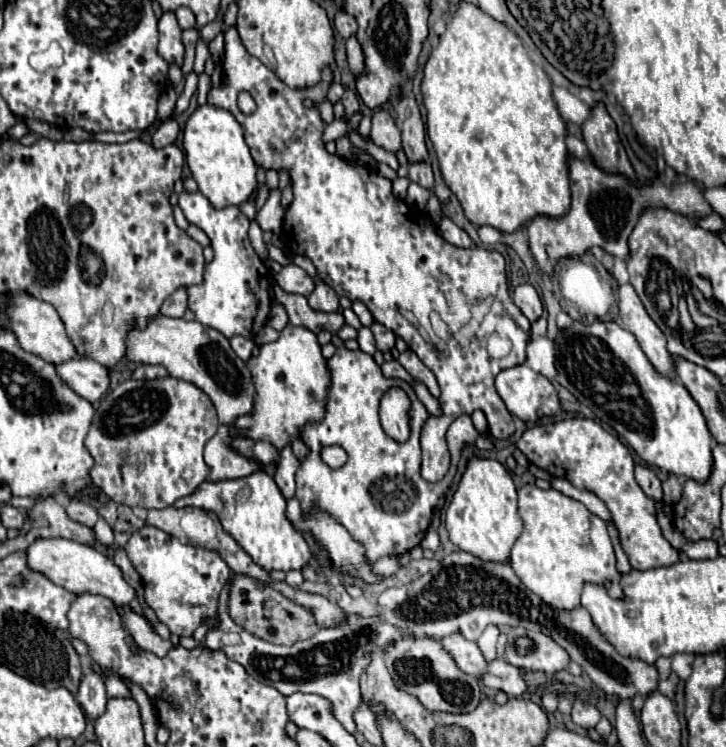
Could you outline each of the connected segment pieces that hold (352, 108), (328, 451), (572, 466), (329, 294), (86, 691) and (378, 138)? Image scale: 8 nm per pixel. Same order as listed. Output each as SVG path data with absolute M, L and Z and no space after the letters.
M346 89L346 91L344 91L344 95L342 95L342 103L344 103L344 107L346 107L346 117L350 117L352 113L356 113L356 111L360 109L356 91L352 91L352 89Z
M331 446L322 449L322 460L331 468L339 468L347 461L347 454L340 446Z
M586 417L562 419L550 425L530 427L522 433L516 447L528 457L528 461L552 477L568 479L574 487L592 491L600 497L616 523L622 539L622 547L630 559L632 569L668 567L680 559L680 553L664 539L656 521L654 501L640 489L634 479L634 461L630 451L618 437L610 435L602 425Z
M316 283L314 291L308 295L308 305L316 311L338 311L338 295L326 283Z
M94 671L84 675L76 699L78 699L78 703L84 709L88 719L92 719L92 721L98 719L102 715L102 711L106 711L106 703L108 703L106 687L104 687L102 677L96 675Z
M376 109L372 115L372 131L370 137L376 145L384 147L390 153L396 153L402 143L400 143L400 131L396 127L394 117L388 113L388 109Z

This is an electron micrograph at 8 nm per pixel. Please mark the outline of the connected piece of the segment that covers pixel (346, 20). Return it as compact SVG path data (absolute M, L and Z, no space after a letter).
M338 11L336 19L334 19L334 27L340 33L342 39L348 39L352 35L356 35L356 19L352 15L348 15L346 11Z

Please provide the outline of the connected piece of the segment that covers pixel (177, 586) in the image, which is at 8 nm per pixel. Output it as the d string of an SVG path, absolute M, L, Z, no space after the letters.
M146 525L130 537L126 553L142 577L146 603L156 611L170 633L190 637L202 623L202 607L210 607L210 611L218 609L218 595L230 577L230 567L218 559L216 551L184 545L162 529Z

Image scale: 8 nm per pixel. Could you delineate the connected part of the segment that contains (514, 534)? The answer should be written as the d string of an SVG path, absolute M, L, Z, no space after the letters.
M472 457L466 463L454 495L446 503L446 529L450 541L480 559L508 561L510 547L522 533L522 519L518 519L516 509L516 487L506 467L494 459Z

